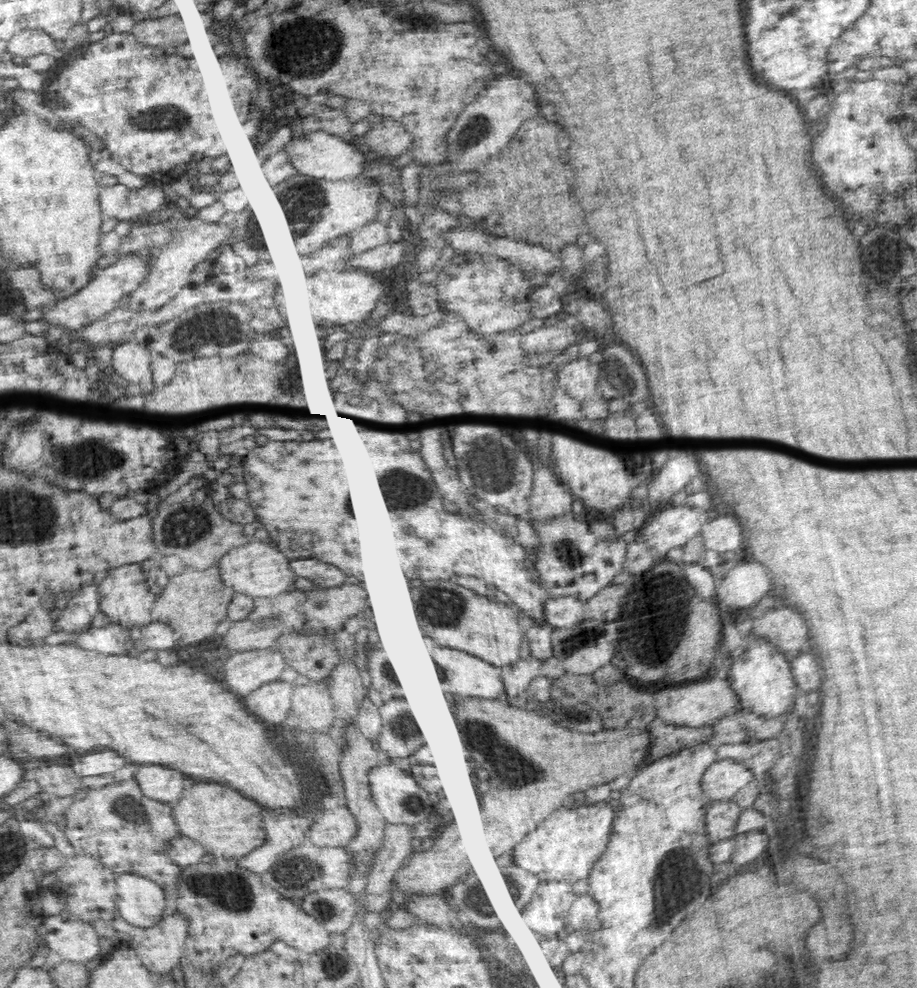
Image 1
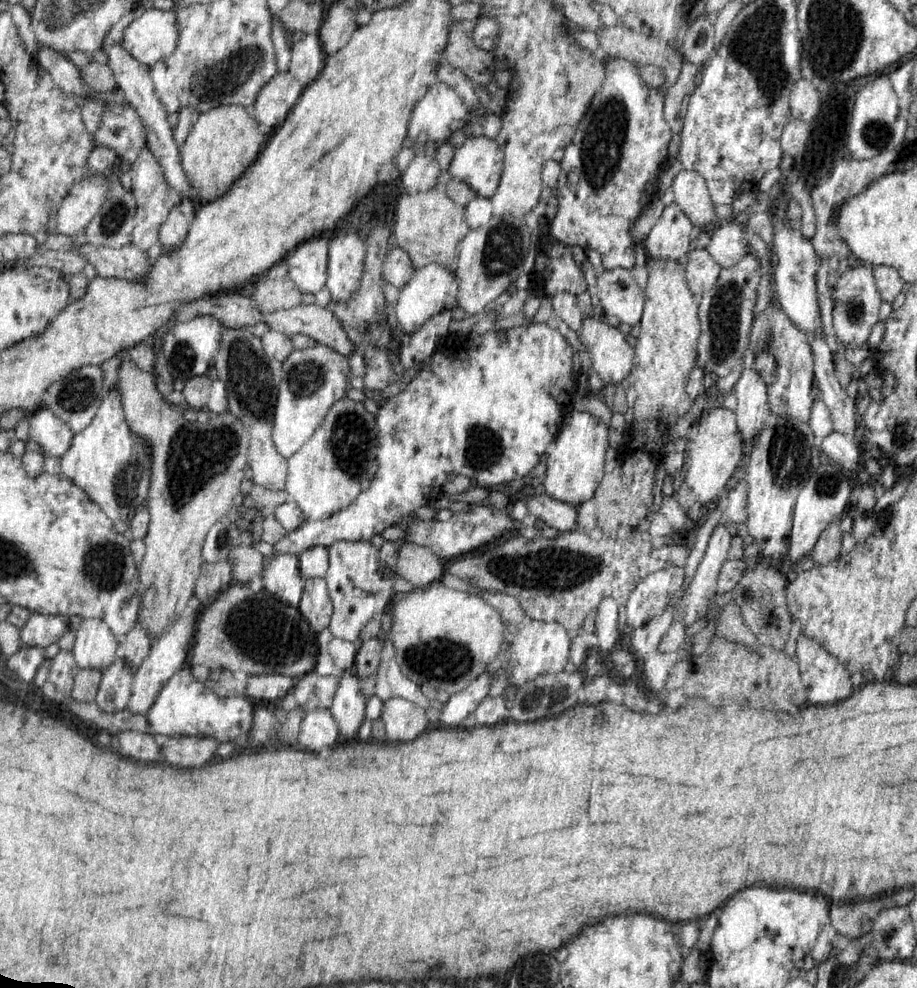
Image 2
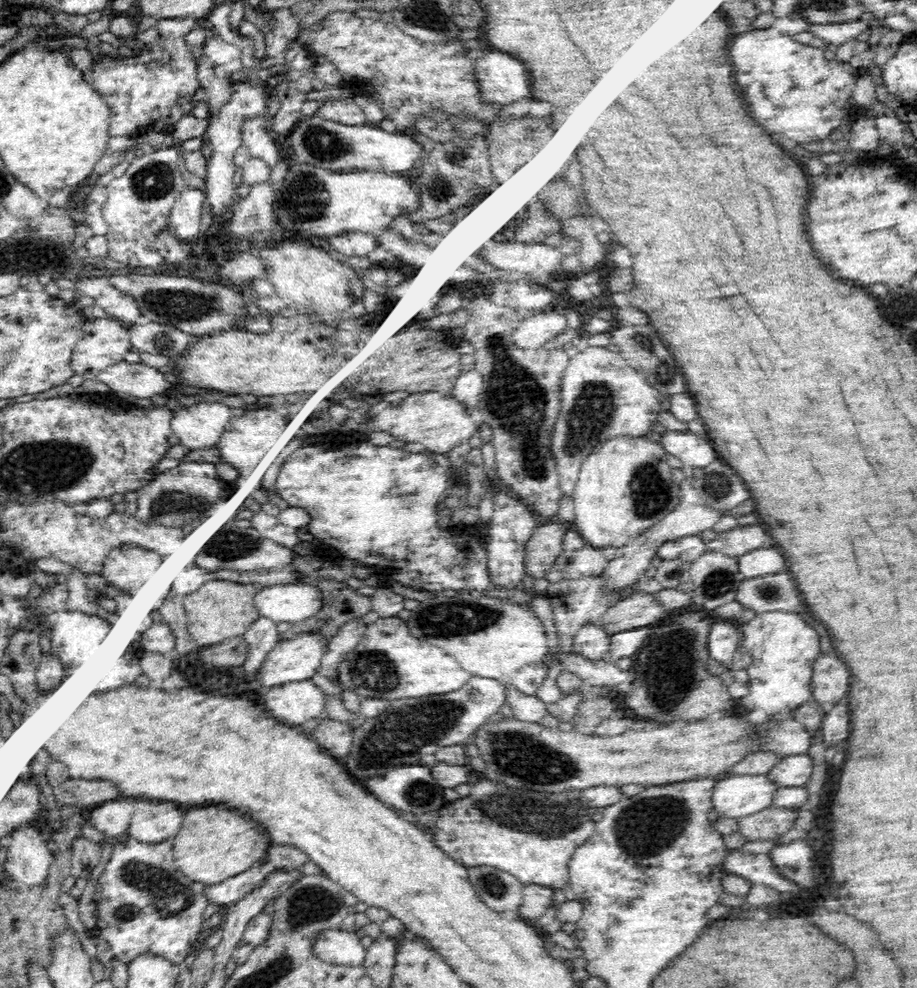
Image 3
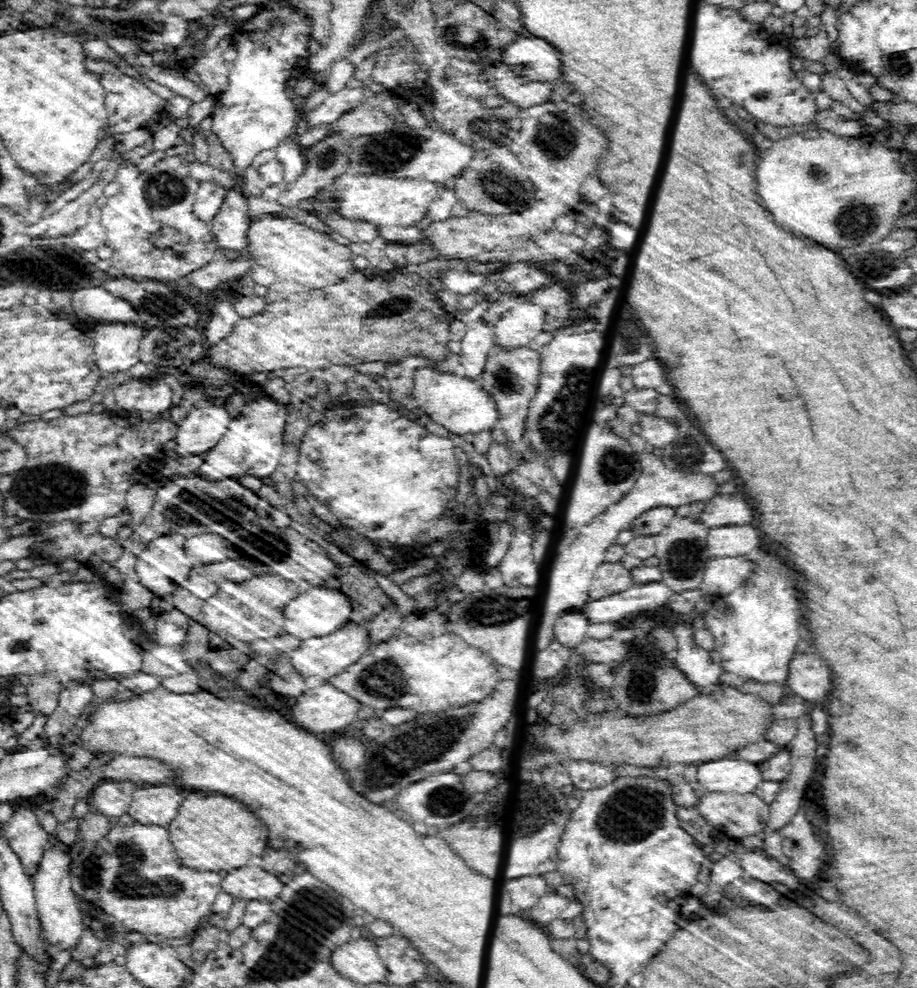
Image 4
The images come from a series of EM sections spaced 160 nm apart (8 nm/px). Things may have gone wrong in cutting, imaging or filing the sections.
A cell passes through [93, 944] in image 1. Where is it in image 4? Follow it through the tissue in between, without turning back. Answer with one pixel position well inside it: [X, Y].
[62, 922]

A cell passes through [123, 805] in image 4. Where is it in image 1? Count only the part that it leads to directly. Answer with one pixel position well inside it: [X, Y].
[103, 762]

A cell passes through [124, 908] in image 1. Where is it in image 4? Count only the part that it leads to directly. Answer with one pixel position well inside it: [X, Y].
[157, 966]

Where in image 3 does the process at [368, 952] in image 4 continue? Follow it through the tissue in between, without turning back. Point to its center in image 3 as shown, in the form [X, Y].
[335, 947]

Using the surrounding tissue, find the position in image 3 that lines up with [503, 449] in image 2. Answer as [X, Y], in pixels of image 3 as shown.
[403, 487]

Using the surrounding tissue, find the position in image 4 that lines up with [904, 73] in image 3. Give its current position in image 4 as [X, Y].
[855, 39]

